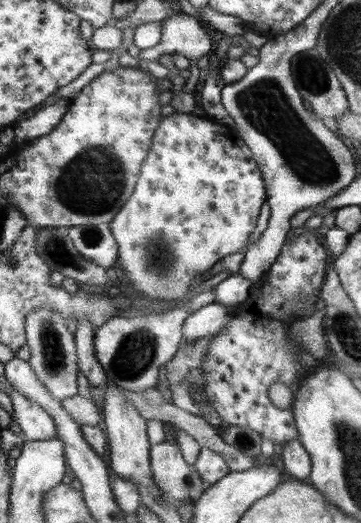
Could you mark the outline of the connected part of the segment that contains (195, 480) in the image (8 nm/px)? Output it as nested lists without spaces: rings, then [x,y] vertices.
[[[176,443],[150,445],[152,475],[172,502],[195,502],[204,492],[205,481],[193,464],[187,464]]]

